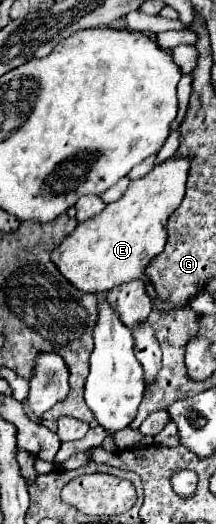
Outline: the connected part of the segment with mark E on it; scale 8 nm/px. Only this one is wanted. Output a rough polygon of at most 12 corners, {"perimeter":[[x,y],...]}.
{"perimeter":[[174,154],[52,254],[94,294],[164,250],[190,156]]}

